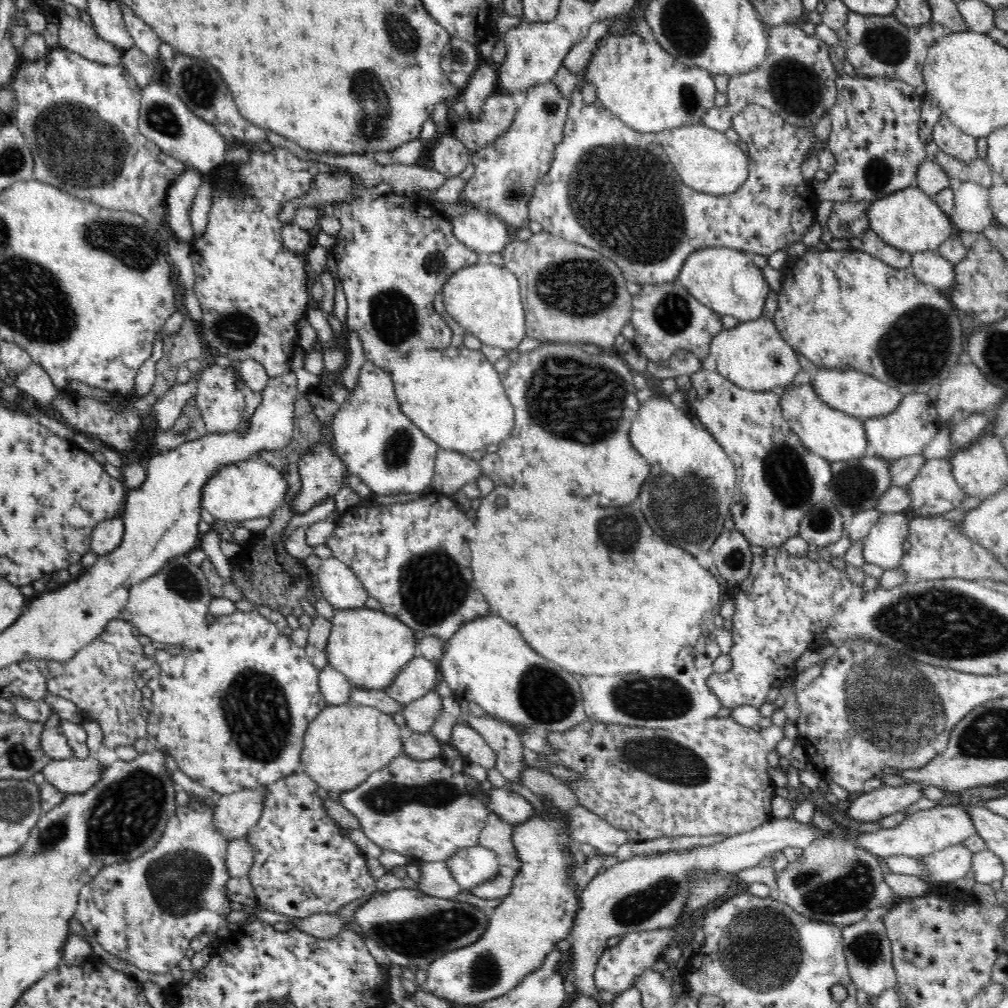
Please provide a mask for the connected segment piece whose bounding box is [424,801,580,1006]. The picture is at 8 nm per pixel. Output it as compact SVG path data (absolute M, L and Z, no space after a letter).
M544 801L543 803L552 812L549 817L548 813L536 814L534 818L530 818L522 824L512 825L514 827L512 843L520 857L521 866L516 878L512 880L510 894L506 898L502 898L503 901L494 908L494 912L489 916L486 931L474 944L447 952L444 956L430 962L427 968L424 987L453 1006L478 1004L504 996L512 988L516 988L524 980L526 974L538 970L542 966L544 958L555 949L557 942L571 934L571 928L580 905L579 898L572 891L574 889L568 882L569 877L566 873L569 868L572 868L573 860L566 852L570 840L564 835L565 820L563 816L565 813L554 808L554 805Z

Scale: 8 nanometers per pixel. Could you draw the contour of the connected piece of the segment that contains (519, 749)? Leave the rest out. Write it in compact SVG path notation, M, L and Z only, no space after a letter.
M463 715L461 719L474 728L496 753L496 768L507 782L518 784L520 772L524 770L524 743L516 728L492 716L471 717Z

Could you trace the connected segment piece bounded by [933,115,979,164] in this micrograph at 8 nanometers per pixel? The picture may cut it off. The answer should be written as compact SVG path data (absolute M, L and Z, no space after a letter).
M943 115L934 126L933 142L943 152L968 164L979 157L977 139L965 134Z

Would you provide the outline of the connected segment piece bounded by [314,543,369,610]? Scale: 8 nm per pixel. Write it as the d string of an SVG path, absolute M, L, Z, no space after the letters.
M326 543L320 544L314 552L321 558L319 573L314 578L323 598L335 610L365 607L369 598L368 591L356 577L356 573L344 562L336 559Z

